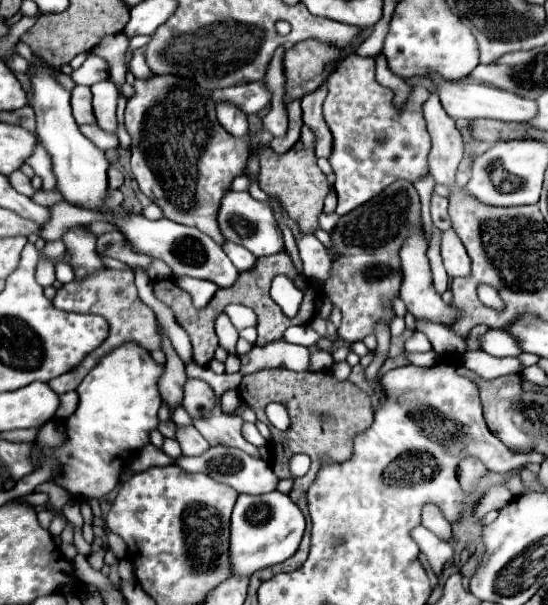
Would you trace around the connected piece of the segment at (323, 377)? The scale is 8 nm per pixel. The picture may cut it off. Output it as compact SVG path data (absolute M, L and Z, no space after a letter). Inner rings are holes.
M285 367L277 369L261 369L247 379L243 379L243 401L257 413L257 419L267 424L271 430L271 469L277 477L291 477L293 489L289 497L295 505L303 511L309 521L307 513L307 489L313 483L321 465L327 463L343 463L353 455L353 439L357 433L365 431L373 421L373 405L365 391L355 387L349 381L337 381L331 373L295 373ZM271 403L283 403L291 417L291 427L287 431L279 431L268 422L265 407ZM295 453L305 453L311 457L311 467L307 475L293 477L289 471L289 459Z

